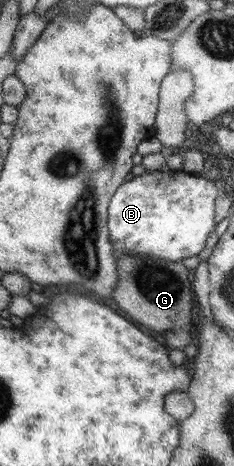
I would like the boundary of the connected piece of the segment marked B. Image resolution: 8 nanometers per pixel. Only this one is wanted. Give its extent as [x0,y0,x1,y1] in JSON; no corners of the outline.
[107,171,218,261]

